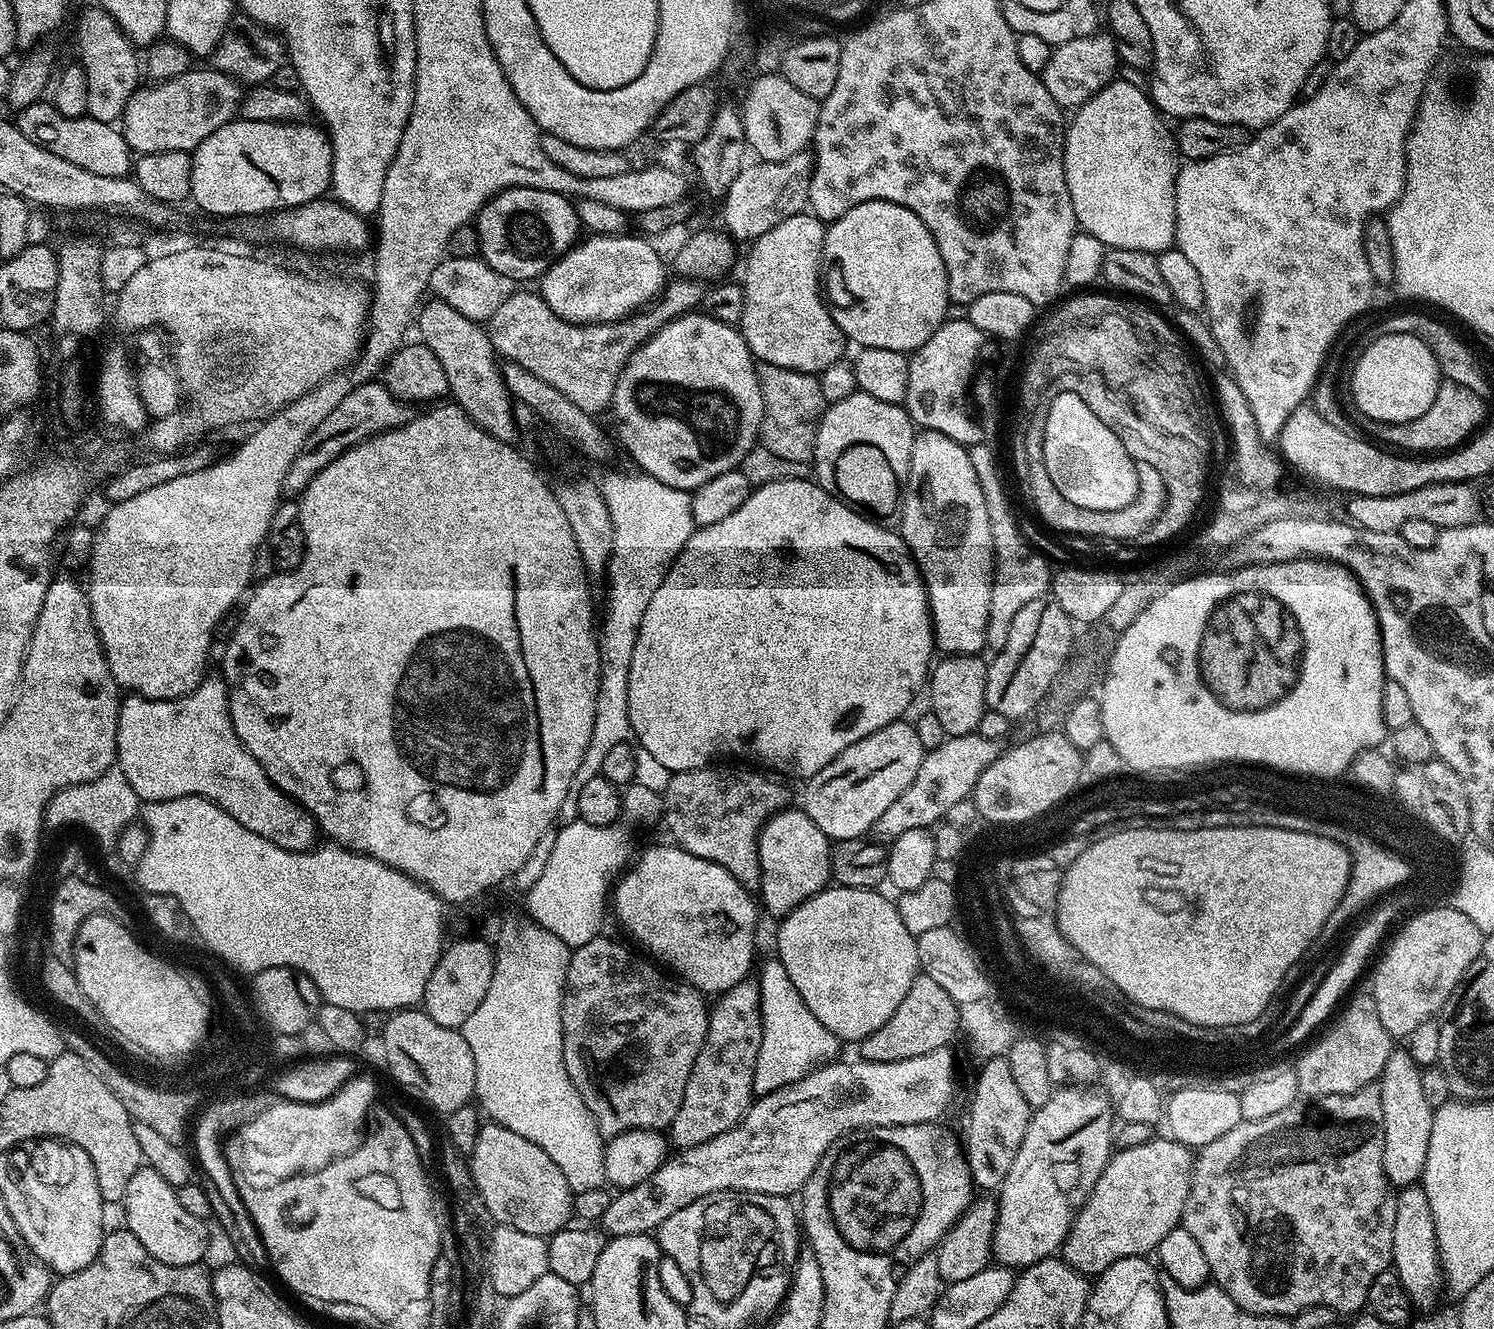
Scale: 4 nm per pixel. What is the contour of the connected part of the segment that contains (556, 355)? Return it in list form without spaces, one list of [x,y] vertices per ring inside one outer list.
[[[673,279],[665,283],[663,292],[651,304],[631,316],[615,320],[613,324],[566,322],[558,318],[558,314],[554,314],[535,291],[505,295],[498,310],[486,321],[488,341],[497,357],[505,356],[503,359],[507,363],[530,370],[534,378],[542,378],[542,382],[554,386],[554,390],[574,402],[574,406],[599,414],[612,404],[618,378],[634,350],[645,344],[663,324],[699,309],[705,285],[693,279]]]

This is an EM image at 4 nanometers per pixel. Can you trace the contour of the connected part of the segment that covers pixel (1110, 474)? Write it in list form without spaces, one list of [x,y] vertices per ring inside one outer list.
[[[1092,412],[1080,418],[1050,418],[1050,435],[1044,439],[1044,461],[1048,471],[1047,483],[1058,486],[1058,490],[1066,496],[1074,506],[1082,506],[1086,510],[1122,510],[1132,500],[1132,492],[1138,492],[1138,477],[1127,465],[1128,456],[1124,456],[1124,448],[1116,444],[1112,432],[1092,416]]]

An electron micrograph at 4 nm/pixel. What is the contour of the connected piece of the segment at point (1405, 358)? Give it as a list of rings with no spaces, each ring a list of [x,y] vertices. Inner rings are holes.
[[[1414,334],[1377,336],[1351,367],[1352,400],[1361,417],[1387,424],[1422,418],[1430,410],[1430,402],[1434,402],[1442,383],[1440,367],[1430,346]]]

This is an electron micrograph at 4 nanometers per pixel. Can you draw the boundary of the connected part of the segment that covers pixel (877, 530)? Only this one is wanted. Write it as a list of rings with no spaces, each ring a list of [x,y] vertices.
[[[811,479],[762,484],[753,487],[746,502],[742,502],[742,506],[738,506],[738,510],[724,521],[693,532],[670,566],[666,578],[662,578],[662,586],[658,586],[650,606],[646,606],[638,642],[634,642],[634,658],[630,658],[628,717],[632,736],[643,751],[649,752],[674,774],[711,765],[715,756],[737,756],[740,759],[737,761],[753,760],[761,764],[756,766],[781,777],[807,778],[834,762],[846,746],[854,746],[854,742],[905,715],[904,711],[911,706],[916,691],[925,687],[934,663],[932,652],[932,616],[928,612],[924,580],[899,531],[875,524]]]

